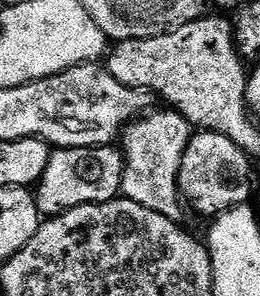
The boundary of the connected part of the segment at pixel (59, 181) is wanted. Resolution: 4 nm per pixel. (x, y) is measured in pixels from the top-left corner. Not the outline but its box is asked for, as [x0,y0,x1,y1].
[37,148,125,218]

